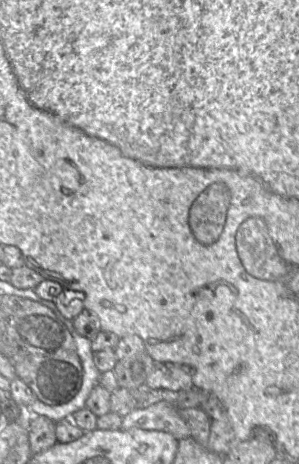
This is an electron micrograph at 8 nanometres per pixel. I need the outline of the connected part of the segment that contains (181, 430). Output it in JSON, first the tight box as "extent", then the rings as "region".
{"extent":[121,393,191,439],"region":[[[167,393],[166,399],[147,408],[134,409],[123,416],[121,430],[143,429],[170,433],[175,439],[191,438],[191,431],[179,415],[175,403],[177,393]]]}

